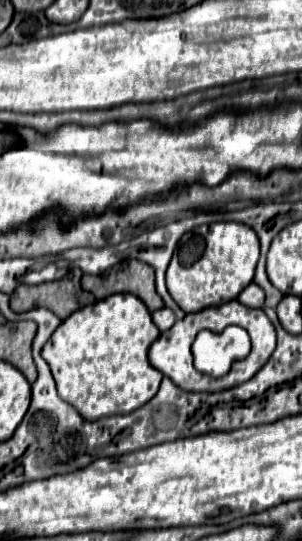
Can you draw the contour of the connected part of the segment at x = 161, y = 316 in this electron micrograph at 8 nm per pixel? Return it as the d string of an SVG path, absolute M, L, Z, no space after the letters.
M160 308L160 310L152 312L152 320L154 320L154 324L156 324L162 332L164 332L164 330L170 330L172 324L176 322L174 312L172 312L170 308Z

